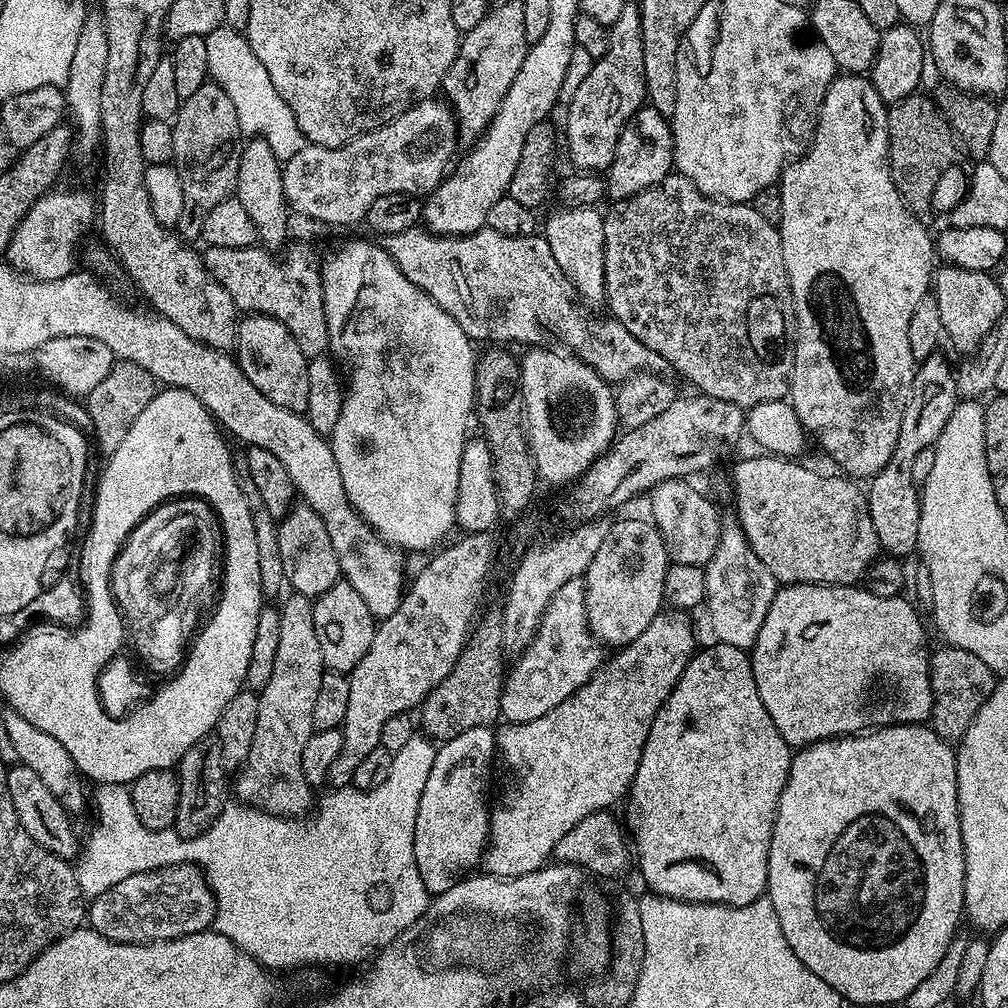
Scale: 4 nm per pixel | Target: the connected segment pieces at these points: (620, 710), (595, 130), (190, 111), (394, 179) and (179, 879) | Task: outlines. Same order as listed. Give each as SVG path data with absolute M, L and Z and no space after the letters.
M661 610L634 642L612 654L616 656L609 655L589 680L560 705L525 724L505 723L504 729L496 732L504 785L488 813L488 846L482 857L487 875L511 878L545 867L558 842L562 842L562 834L574 830L582 818L611 809L611 804L620 799L621 803L629 795L650 726L698 648L693 621L684 616L687 615L680 610Z
M626 2L618 22L608 28L610 46L600 60L595 61L578 86L574 98L566 106L568 117L564 120L562 140L568 143L568 156L573 169L591 170L603 173L614 162L614 150L626 122L645 103L644 59L642 58L642 18L640 6L636 2Z
M206 82L198 86L198 91L190 94L190 98L182 101L180 109L176 112L175 120L171 121L172 133L174 134L173 161L182 178L182 194L184 205L182 206L182 218L174 226L181 240L185 242L196 242L202 237L202 226L206 226L206 218L218 202L229 199L235 193L236 179L238 178L238 162L240 161L240 150L242 147L242 133L238 114L234 114L234 102L226 90L222 90L220 84Z
M429 98L410 106L380 128L362 134L337 148L305 143L304 148L294 154L294 158L283 161L282 186L289 209L295 215L297 212L300 216L309 216L310 219L321 220L324 224L356 224L359 220L361 223L367 217L370 205L382 198L382 194L423 197L433 192L449 171L457 155L456 148L458 149L456 116L443 99Z
M175 864L169 868L155 868L153 872L130 874L95 897L86 908L86 920L90 927L116 944L153 944L156 940L173 940L186 934L207 932L213 927L215 919L216 899L212 887L194 864Z

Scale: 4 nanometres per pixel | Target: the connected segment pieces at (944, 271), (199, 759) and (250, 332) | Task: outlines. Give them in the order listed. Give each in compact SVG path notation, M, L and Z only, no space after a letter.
M955 264L937 267L930 289L936 297L938 311L942 318L944 336L952 339L952 344L960 354L972 354L1001 323L1004 316L1006 297L1000 289L1000 281L995 275L978 270L962 270Z
M215 735L203 736L201 740L194 742L194 746L190 746L190 750L186 750L178 765L178 775L180 789L174 830L187 840L198 838L206 830L210 830L230 796L230 772L224 767L222 746L216 741Z
M248 314L239 321L236 333L234 359L240 369L258 386L274 406L282 406L291 412L307 413L310 402L310 378L308 377L308 359L298 350L294 334L282 326L280 320L269 316Z

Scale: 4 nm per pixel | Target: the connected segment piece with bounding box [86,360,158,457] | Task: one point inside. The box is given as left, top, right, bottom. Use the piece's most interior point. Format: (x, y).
(114, 405)

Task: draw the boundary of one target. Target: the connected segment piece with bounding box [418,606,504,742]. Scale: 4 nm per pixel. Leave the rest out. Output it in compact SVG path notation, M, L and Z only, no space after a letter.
M494 606L473 627L468 644L463 648L453 670L421 704L418 722L421 731L429 739L443 742L474 726L489 727L495 719L499 719L504 676L504 670L501 670L502 654L504 655L504 635L501 630L500 608Z

